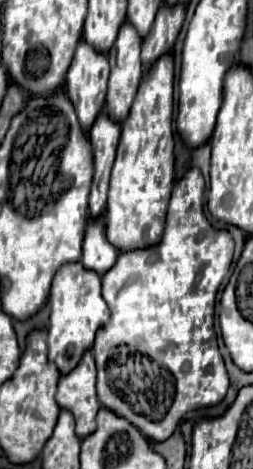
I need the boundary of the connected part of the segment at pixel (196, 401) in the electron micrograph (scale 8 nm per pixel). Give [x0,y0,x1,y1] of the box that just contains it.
[92,167,234,441]

